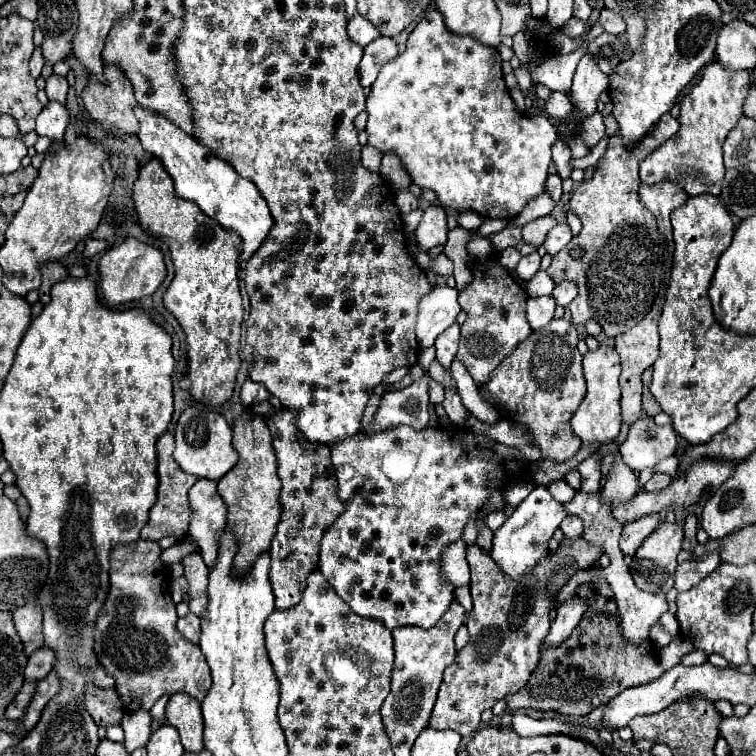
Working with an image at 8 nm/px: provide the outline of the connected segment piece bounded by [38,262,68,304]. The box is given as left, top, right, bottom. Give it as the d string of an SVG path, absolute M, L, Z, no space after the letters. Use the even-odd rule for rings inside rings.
M46 262L40 266L40 272L42 272L42 286L40 286L40 302L42 304L48 304L50 302L50 288L52 284L64 280L68 276L66 268L60 264L60 262Z

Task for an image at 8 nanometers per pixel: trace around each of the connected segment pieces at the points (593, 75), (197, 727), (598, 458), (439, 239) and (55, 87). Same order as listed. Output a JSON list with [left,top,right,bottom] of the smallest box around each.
[[572,56,610,118],[166,694,204,752],[578,454,602,492],[416,206,448,250],[46,74,68,104]]

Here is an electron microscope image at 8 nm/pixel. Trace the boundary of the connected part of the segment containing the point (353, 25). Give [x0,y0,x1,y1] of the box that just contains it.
[348,14,380,48]

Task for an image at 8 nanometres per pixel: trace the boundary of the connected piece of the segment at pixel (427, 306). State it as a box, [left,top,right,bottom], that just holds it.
[416,286,460,346]

